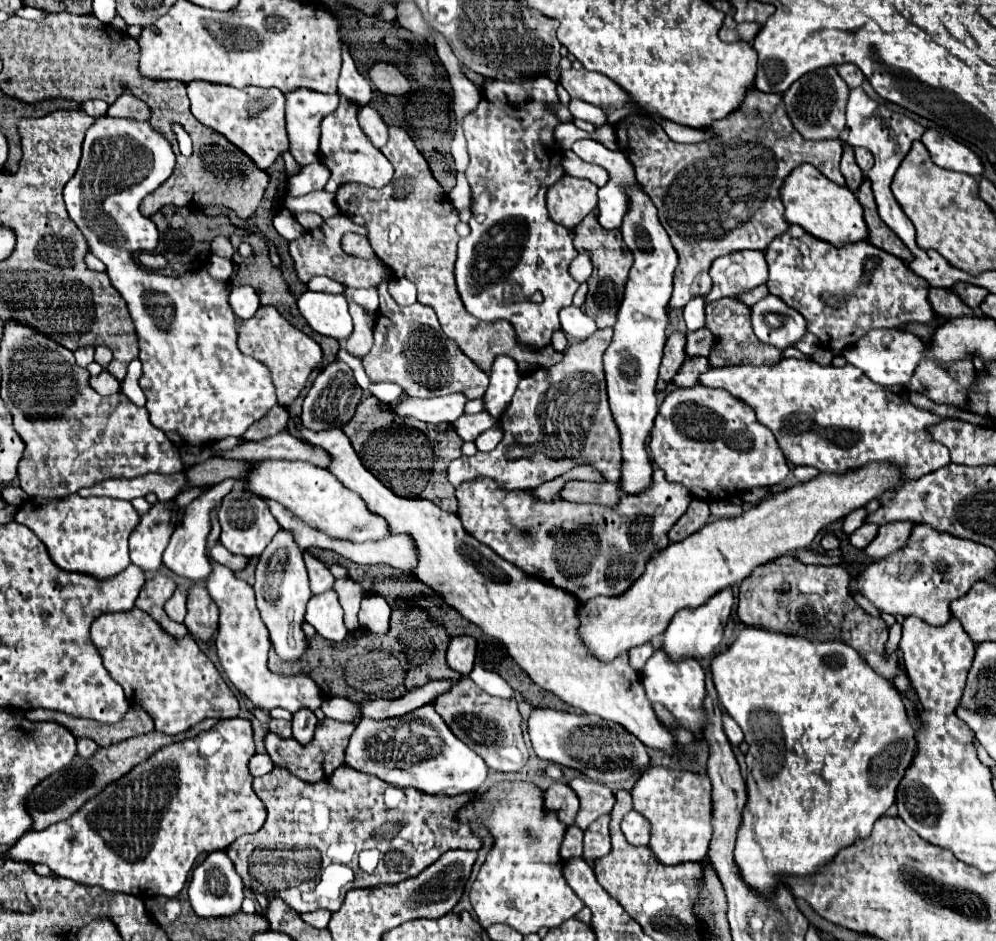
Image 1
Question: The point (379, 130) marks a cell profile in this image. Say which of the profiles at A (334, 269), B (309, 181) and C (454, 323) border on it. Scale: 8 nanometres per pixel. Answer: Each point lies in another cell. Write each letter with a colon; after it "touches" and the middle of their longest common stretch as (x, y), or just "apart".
A: apart
B: apart
C: touches (388, 137)

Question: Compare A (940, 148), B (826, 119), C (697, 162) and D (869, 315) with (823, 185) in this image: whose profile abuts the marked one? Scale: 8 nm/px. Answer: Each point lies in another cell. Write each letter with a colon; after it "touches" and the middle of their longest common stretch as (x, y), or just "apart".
A: apart
B: apart
C: touches (788, 175)
D: touches (822, 238)

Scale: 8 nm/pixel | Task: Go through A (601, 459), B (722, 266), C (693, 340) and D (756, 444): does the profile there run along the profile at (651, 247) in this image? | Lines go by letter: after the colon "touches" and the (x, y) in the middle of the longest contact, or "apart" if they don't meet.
A: touches (610, 405)
B: apart
C: apart
D: touches (649, 435)

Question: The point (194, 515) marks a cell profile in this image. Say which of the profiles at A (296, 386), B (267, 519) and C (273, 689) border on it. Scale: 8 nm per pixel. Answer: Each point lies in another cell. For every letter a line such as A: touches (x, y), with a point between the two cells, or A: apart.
A: apart
B: touches (225, 494)
C: touches (209, 563)

